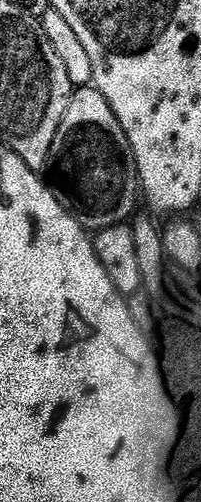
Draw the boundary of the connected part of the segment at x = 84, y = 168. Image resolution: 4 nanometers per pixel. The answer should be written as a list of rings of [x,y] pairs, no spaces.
[[[80,87],[73,92],[50,147],[46,181],[58,203],[85,230],[99,231],[133,220],[138,209],[136,193],[138,197],[141,192],[136,160],[122,123],[118,123],[114,111],[110,111],[110,103],[96,88]]]

